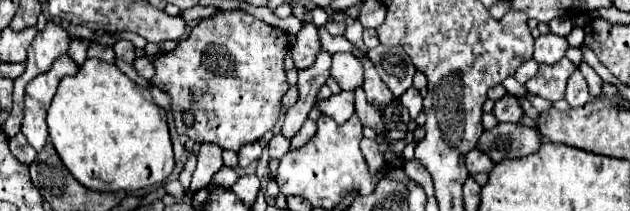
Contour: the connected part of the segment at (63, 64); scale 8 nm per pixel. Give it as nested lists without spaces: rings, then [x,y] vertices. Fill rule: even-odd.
[[[64,56],[52,64],[52,68],[40,74],[28,84],[26,90],[26,110],[22,122],[22,134],[26,140],[40,152],[48,140],[46,110],[58,90],[58,84],[64,76],[74,76],[78,72],[76,62],[70,56]]]

